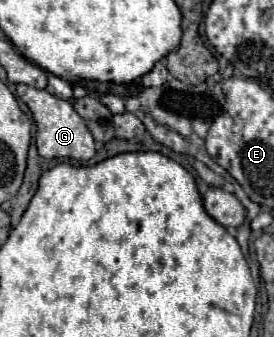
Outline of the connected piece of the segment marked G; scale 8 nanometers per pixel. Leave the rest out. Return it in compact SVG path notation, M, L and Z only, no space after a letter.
M18 84L16 94L32 110L32 116L36 120L36 148L42 158L48 158L48 160L50 158L70 158L76 162L86 162L94 158L96 154L94 138L90 130L86 128L84 120L78 116L78 112L68 100L60 100L56 96L50 96L46 90L38 90L26 84Z

